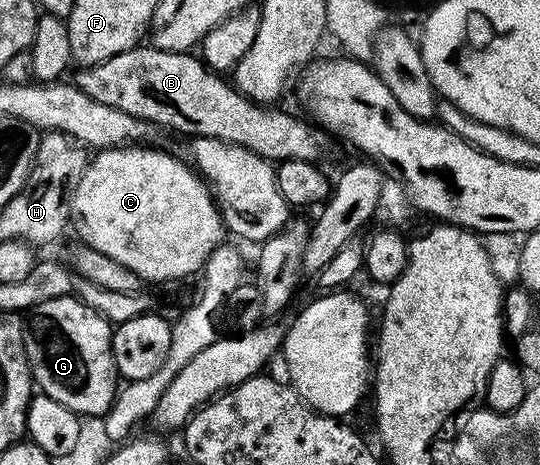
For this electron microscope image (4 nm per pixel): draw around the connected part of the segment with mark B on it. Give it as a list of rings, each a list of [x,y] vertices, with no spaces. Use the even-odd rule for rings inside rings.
[[[139,46],[124,50],[124,54],[116,54],[100,64],[83,67],[79,72],[82,73],[79,74],[78,80],[76,79],[76,87],[88,94],[88,98],[104,102],[104,106],[112,106],[116,110],[124,110],[124,114],[132,114],[136,119],[144,120],[151,126],[159,124],[162,128],[175,128],[176,131],[183,132],[186,138],[207,136],[223,140],[226,144],[238,144],[271,162],[314,162],[326,148],[327,133],[321,127],[315,126],[309,119],[301,120],[298,116],[277,112],[277,107],[256,103],[238,91],[229,79],[211,70],[197,55],[190,52],[169,52],[153,46]]]

